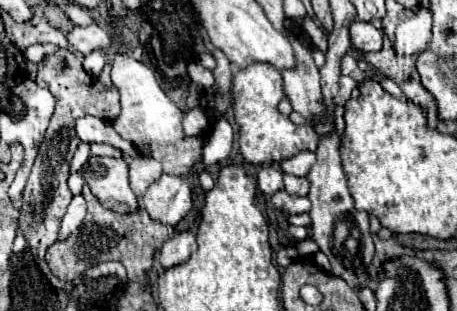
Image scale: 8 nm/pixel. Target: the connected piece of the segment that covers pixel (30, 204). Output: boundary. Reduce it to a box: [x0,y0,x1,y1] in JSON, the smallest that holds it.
[18,48,120,265]

